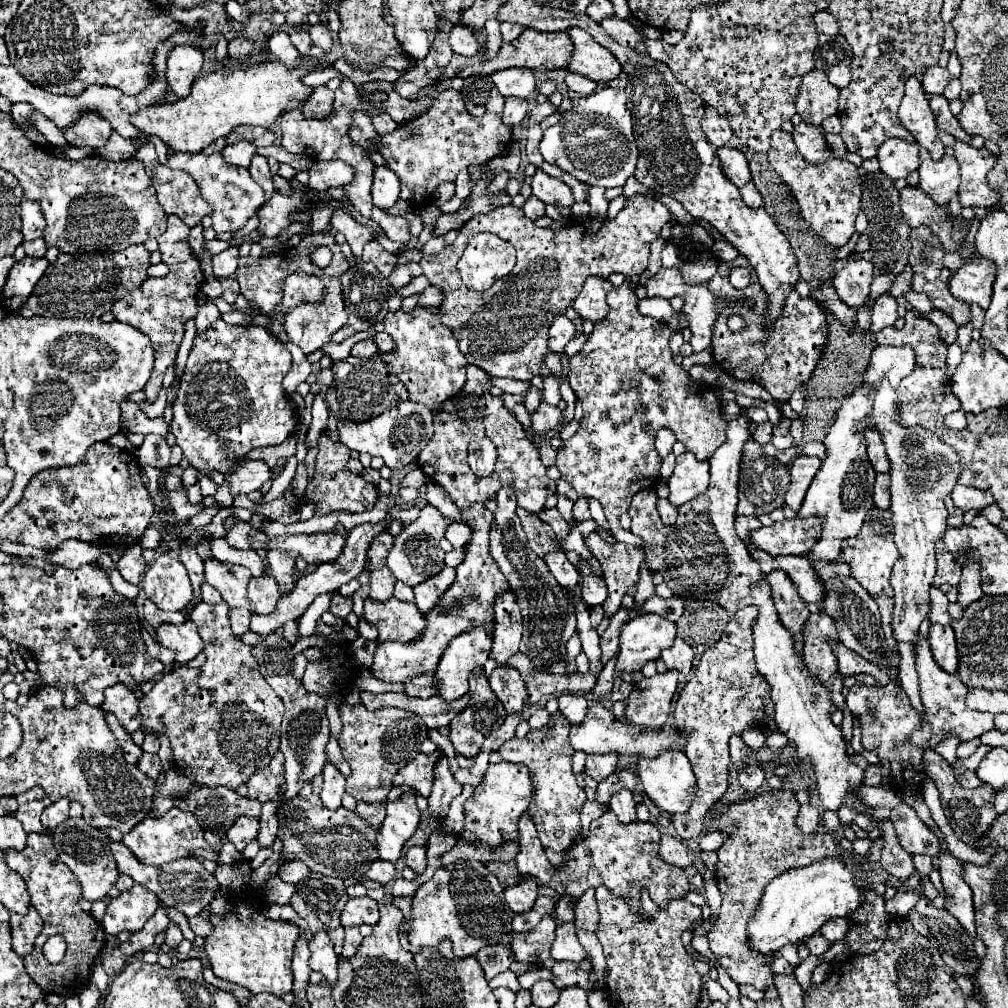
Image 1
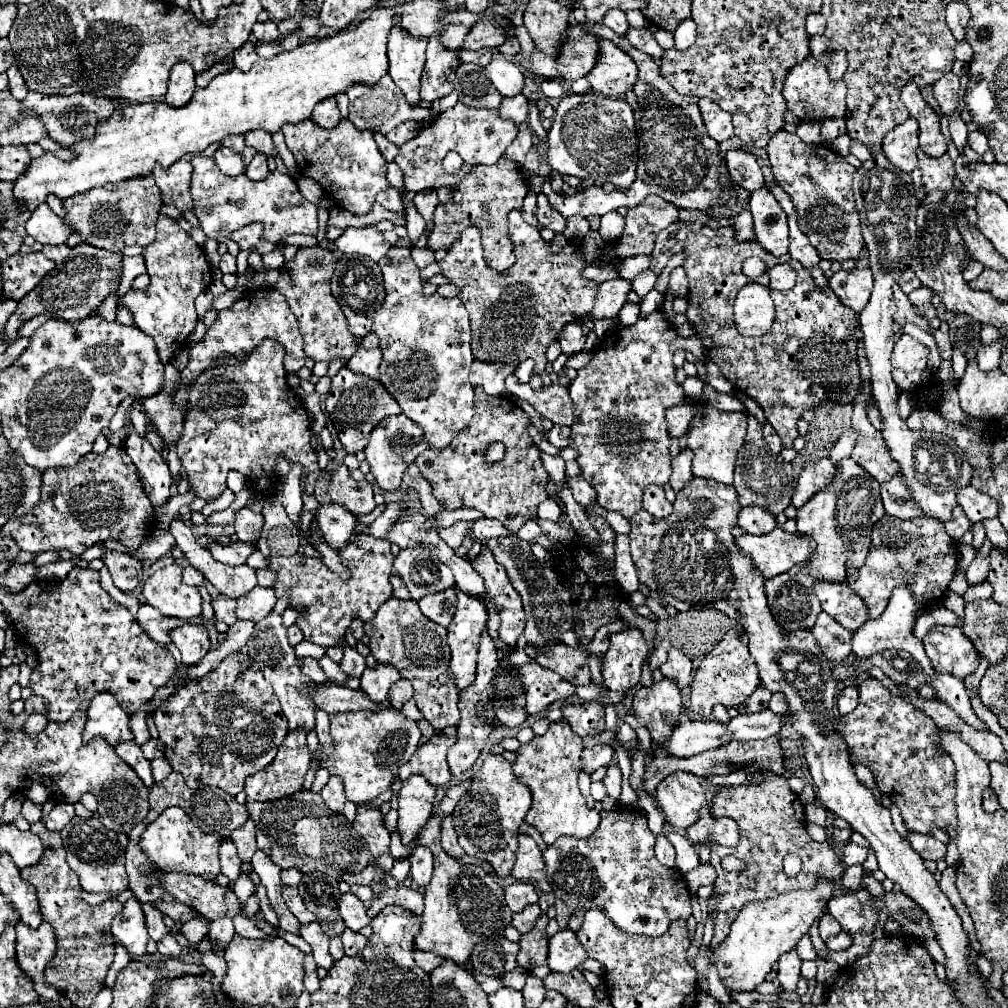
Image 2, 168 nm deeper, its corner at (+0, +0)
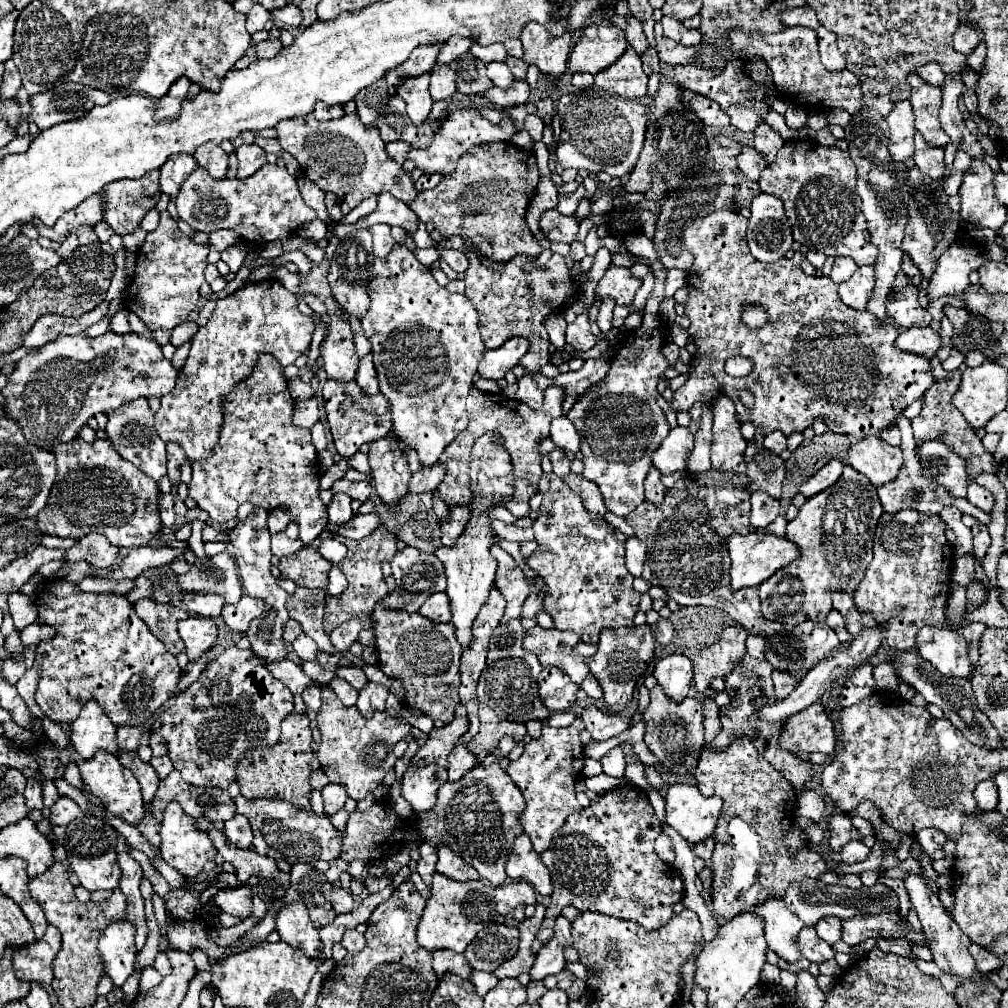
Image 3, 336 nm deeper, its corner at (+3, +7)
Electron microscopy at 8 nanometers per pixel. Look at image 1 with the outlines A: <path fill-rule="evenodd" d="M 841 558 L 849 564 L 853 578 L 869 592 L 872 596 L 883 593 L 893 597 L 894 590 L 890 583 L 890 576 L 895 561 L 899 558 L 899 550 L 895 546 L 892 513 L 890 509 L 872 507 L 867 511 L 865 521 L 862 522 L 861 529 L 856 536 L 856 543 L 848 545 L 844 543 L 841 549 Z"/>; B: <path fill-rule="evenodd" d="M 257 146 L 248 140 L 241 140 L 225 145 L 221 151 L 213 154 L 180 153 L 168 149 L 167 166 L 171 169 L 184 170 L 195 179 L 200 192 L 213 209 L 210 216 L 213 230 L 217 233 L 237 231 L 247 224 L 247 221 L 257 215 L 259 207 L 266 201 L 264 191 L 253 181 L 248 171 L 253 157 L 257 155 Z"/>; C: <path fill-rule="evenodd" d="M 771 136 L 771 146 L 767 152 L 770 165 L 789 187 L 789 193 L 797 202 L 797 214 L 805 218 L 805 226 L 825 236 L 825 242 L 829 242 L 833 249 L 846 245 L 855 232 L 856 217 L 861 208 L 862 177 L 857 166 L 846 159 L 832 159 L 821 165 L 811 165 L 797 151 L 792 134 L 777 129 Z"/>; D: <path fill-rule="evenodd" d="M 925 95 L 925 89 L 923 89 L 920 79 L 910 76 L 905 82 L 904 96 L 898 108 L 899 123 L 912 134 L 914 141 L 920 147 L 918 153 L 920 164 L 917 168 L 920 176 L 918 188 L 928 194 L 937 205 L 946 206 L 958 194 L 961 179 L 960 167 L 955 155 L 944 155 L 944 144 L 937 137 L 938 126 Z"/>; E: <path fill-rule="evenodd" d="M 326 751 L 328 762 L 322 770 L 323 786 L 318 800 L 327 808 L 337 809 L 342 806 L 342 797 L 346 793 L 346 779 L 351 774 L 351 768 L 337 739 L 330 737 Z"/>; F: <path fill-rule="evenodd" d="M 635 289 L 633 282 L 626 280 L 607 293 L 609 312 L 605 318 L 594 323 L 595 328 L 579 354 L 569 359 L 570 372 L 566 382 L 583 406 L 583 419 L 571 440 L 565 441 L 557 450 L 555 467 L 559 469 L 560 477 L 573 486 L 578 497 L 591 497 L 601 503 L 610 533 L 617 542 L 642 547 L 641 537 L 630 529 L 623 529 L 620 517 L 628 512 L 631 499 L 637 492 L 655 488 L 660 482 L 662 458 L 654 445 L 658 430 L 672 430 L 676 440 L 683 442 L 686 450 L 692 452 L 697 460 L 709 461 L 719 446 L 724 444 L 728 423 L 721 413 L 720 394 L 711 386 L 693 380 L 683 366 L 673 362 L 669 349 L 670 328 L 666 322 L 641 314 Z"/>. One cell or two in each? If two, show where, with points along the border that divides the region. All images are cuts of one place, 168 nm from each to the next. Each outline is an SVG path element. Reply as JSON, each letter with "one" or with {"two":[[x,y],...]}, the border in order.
{"A":"one","B":{"two":[[221,151],[222,157],[230,164],[247,169]]},"C":"one","D":{"two":[[920,147],[924,147],[934,159],[938,159],[943,155]]},"E":{"two":[[328,760],[336,769],[345,779]]},"F":"one"}

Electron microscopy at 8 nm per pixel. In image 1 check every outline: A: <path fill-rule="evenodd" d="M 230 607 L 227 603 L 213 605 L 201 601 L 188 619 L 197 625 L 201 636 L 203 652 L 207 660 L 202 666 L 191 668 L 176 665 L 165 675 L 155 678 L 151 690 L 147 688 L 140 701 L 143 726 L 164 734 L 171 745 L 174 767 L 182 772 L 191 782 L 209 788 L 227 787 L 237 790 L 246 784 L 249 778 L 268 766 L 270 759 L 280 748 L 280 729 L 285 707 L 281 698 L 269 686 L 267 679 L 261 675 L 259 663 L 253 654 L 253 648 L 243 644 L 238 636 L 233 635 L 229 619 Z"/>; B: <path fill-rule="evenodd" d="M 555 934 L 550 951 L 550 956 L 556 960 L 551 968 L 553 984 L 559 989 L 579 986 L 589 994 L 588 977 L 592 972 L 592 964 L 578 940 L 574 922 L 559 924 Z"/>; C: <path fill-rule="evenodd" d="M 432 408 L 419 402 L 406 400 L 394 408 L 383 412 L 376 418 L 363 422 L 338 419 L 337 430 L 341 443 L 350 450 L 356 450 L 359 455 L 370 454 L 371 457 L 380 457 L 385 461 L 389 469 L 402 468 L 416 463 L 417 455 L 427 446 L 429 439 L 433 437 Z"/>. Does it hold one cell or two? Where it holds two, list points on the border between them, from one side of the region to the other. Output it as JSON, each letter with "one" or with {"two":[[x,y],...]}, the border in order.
{"A":"one","B":{"two":[[586,957],[579,961],[566,959],[556,961]]},"C":"one"}

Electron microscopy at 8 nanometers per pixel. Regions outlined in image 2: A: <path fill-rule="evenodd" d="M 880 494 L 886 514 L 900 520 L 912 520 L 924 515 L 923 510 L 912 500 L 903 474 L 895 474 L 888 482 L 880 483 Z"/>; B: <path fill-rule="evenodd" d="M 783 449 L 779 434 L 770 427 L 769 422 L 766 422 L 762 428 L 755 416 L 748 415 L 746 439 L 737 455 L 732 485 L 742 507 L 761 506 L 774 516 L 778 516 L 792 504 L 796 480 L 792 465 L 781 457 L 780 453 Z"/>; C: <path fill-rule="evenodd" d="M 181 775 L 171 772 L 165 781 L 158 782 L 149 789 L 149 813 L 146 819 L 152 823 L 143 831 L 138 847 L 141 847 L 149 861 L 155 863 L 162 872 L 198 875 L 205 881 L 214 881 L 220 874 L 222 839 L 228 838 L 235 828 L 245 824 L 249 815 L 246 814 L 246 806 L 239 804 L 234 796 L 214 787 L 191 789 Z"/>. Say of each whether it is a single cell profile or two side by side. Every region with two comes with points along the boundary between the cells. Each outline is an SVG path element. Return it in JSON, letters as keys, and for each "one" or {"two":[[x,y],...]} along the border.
{"A":"one","B":{"two":[[762,428],[762,438],[774,453],[779,454]]},"C":{"two":[[152,823],[167,807],[178,805],[199,827],[207,833],[216,833],[222,838]]}}

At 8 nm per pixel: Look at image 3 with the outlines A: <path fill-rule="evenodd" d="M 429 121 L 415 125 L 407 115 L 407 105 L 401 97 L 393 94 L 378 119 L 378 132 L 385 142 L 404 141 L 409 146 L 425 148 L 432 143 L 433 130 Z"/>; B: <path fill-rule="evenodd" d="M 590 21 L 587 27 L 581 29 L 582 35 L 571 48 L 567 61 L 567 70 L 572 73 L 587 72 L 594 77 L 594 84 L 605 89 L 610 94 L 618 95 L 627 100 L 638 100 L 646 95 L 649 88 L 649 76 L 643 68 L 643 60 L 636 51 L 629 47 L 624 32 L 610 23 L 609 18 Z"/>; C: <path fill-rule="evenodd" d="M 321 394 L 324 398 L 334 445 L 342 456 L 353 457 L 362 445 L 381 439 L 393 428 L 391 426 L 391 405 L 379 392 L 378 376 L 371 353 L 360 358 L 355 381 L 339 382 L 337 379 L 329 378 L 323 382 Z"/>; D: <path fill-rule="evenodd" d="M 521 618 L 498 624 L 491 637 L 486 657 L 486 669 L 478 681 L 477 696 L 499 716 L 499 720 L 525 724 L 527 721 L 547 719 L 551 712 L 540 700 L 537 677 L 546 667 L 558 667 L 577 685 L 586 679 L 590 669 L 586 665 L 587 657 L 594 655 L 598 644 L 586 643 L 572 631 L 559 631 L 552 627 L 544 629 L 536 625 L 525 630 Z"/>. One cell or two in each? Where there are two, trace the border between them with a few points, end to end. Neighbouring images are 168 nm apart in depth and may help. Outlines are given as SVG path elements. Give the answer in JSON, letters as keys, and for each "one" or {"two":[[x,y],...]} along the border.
{"A":"one","B":{"two":[[629,47],[614,62],[592,75]]},"C":{"two":[[355,381],[364,393],[368,395],[378,393]]},"D":{"two":[[525,630],[522,646],[537,658],[542,668]]}}

